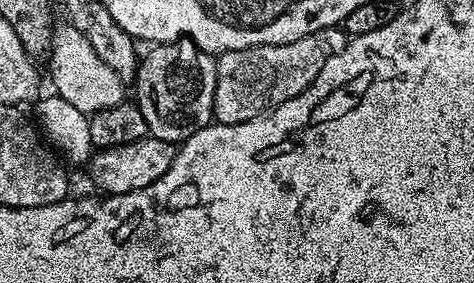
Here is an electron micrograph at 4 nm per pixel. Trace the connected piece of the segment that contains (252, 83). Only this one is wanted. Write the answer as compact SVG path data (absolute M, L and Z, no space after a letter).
M336 26L325 27L322 31L300 37L300 41L284 45L260 45L225 51L217 56L214 119L219 123L243 123L255 119L271 106L270 94L273 91L275 104L304 93L304 89L316 81L320 69L324 69L324 61L328 61L328 57L336 57L336 53L346 48L347 42L346 32L341 26Z

